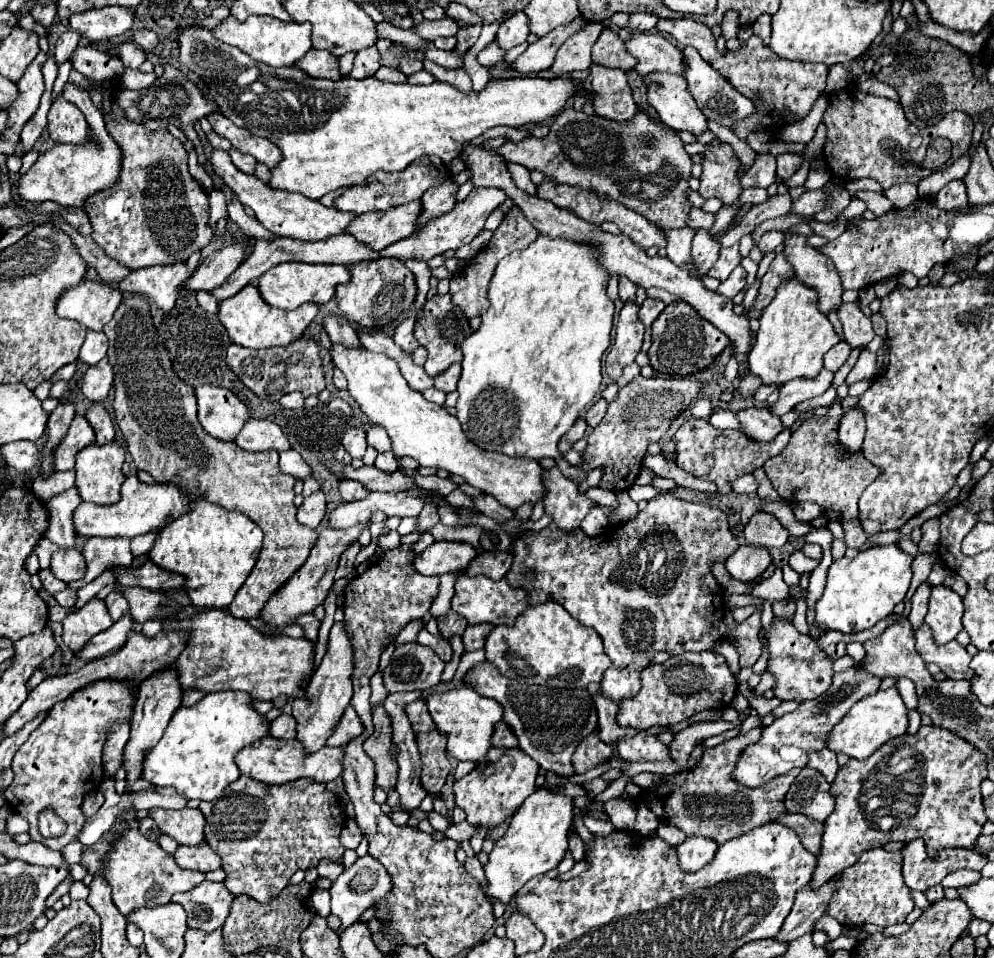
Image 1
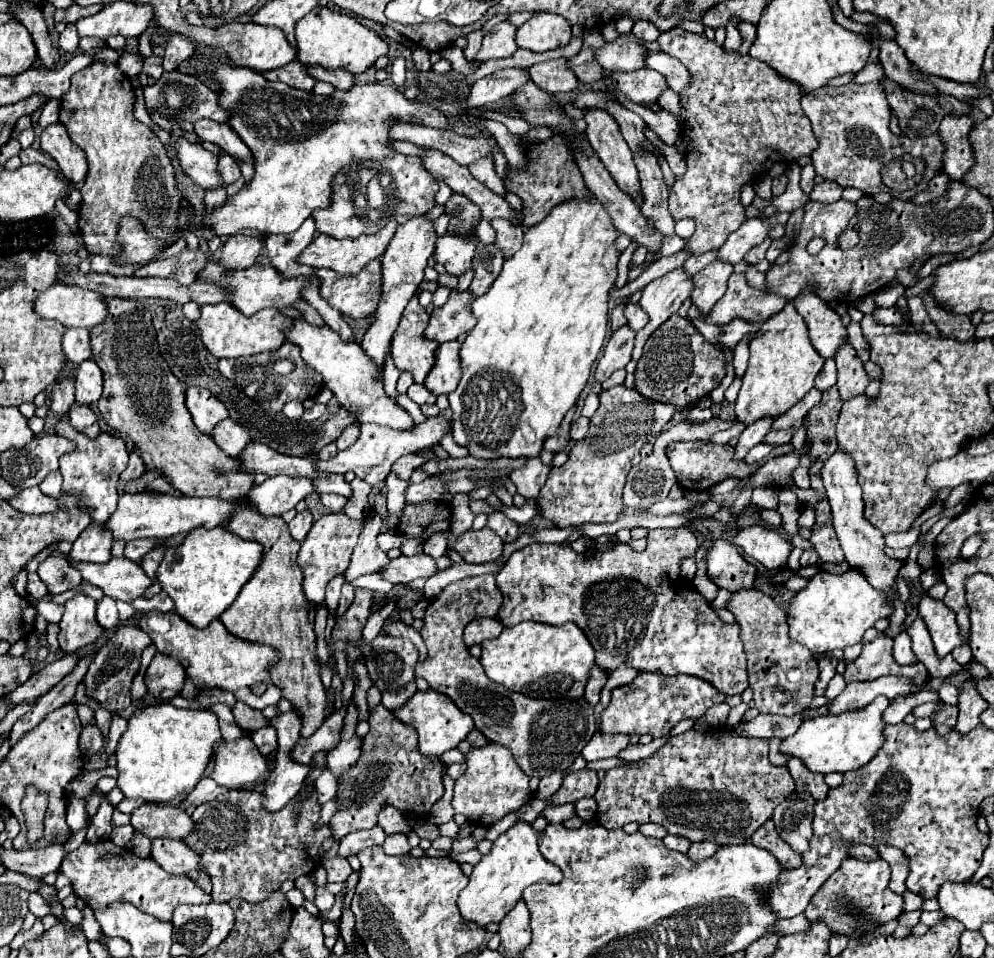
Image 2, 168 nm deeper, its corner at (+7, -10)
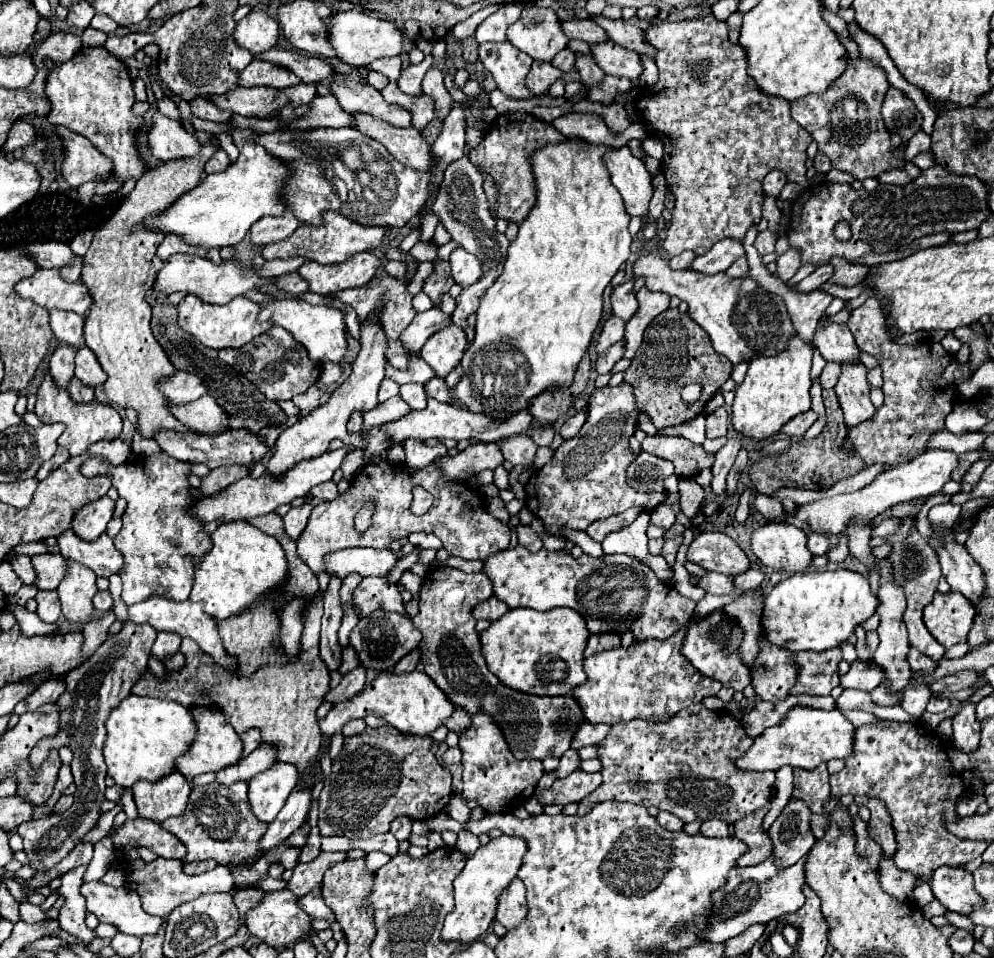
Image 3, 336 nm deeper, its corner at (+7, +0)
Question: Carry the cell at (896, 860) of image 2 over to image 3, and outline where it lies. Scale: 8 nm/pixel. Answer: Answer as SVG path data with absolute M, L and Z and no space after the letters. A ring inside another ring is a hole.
M867 796L855 798L855 800L861 800L869 810L873 810L871 820L869 820L869 832L873 834L873 838L877 838L877 842L883 848L883 852L887 856L893 856L895 848L897 848L897 844L895 844L895 832L893 832L891 818L889 818L889 812L883 806L883 802L877 800L877 798L867 798Z

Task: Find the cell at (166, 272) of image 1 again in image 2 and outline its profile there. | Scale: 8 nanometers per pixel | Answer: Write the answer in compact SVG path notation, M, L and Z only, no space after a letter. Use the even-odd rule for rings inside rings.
M185 248L183 254L179 256L171 256L165 260L155 260L139 270L135 270L133 276L143 278L143 276L161 276L161 278L171 278L175 282L179 282L181 286L189 286L191 282L195 282L197 274L205 268L207 264L207 254L203 254L201 250L189 250Z

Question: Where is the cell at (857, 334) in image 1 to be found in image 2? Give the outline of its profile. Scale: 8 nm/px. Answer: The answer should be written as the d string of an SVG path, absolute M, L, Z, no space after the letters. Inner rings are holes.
M845 340L845 344L837 350L835 362L837 362L837 370L839 370L837 386L839 386L841 398L849 400L853 396L863 394L869 384L869 376L863 370L863 362L857 356L857 350L851 346L849 340Z

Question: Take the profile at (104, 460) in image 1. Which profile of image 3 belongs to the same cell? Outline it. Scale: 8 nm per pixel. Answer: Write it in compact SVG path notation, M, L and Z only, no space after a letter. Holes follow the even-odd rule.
M47 372L39 390L37 390L37 404L35 404L35 414L39 420L59 420L65 424L63 434L59 436L59 446L67 448L71 452L71 456L83 454L91 444L99 442L99 440L113 440L119 436L121 432L121 416L117 414L115 408L111 408L109 404L101 404L97 400L87 402L87 404L77 404L71 400L69 392L63 388L57 388L57 384L53 382L51 374Z

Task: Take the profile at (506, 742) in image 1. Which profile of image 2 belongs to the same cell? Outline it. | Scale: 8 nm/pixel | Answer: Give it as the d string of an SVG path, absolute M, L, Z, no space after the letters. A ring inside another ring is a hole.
M473 730L457 748L463 752L463 754L467 754L467 752L471 752L473 748L483 748L483 746L487 746L489 744L489 740L485 740L485 736L483 736L483 732L481 730Z

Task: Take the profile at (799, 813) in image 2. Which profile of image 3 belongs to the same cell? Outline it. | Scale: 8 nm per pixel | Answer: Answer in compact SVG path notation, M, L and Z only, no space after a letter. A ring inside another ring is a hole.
M789 802L769 830L773 842L773 864L785 870L799 862L815 844L809 828L811 810L805 802Z

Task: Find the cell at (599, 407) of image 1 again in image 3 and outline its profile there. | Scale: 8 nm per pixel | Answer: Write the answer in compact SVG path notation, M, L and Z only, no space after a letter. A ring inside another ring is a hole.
M579 412L579 414L571 416L571 418L559 428L559 434L563 436L563 440L569 440L569 438L577 436L579 430L581 430L581 426L583 426L583 422L585 422L585 412Z

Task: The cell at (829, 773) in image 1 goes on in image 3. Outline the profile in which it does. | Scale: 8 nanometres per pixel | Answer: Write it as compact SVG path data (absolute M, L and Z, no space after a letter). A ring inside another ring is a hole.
M825 764L815 770L793 770L795 788L791 800L803 800L807 808L815 814L823 812L823 802L829 800L829 772Z

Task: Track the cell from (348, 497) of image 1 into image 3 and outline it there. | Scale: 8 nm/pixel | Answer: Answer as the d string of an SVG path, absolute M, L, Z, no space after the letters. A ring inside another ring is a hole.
M323 482L323 484L319 484L319 486L313 486L309 494L315 496L315 498L319 498L319 500L335 500L339 492L337 492L337 484L333 484L333 482Z

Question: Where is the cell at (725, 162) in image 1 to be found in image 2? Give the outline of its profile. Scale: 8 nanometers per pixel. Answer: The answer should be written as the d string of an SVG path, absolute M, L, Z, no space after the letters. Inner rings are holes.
M683 28L661 32L657 42L665 54L681 60L689 70L693 70L693 82L689 90L681 94L681 104L687 116L687 122L681 124L681 134L693 140L693 148L685 154L687 172L677 178L673 190L669 192L669 212L673 212L675 220L697 220L697 230L685 248L693 254L703 254L721 248L727 236L741 226L741 220L745 220L739 200L741 186L745 182L755 182L775 162L795 162L799 156L811 156L811 152L817 148L817 140L811 132L811 122L805 118L801 108L801 98L805 96L803 88L799 88L799 84L793 80L783 80L783 76L765 62L751 56L741 56L739 52L727 54L721 46L705 36L687 32Z

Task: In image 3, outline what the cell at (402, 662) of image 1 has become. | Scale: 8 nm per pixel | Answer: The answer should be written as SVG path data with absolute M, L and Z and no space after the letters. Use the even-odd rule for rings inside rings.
M375 610L373 614L361 618L359 624L351 630L351 648L357 652L365 668L373 668L377 672L391 670L405 654L417 648L419 642L421 642L421 632L413 626L411 618L397 612Z

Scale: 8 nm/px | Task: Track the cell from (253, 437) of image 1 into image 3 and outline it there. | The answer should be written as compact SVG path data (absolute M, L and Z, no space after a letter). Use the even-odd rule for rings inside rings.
M209 394L189 404L169 404L169 410L189 430L211 432L211 434L229 430L223 408Z

